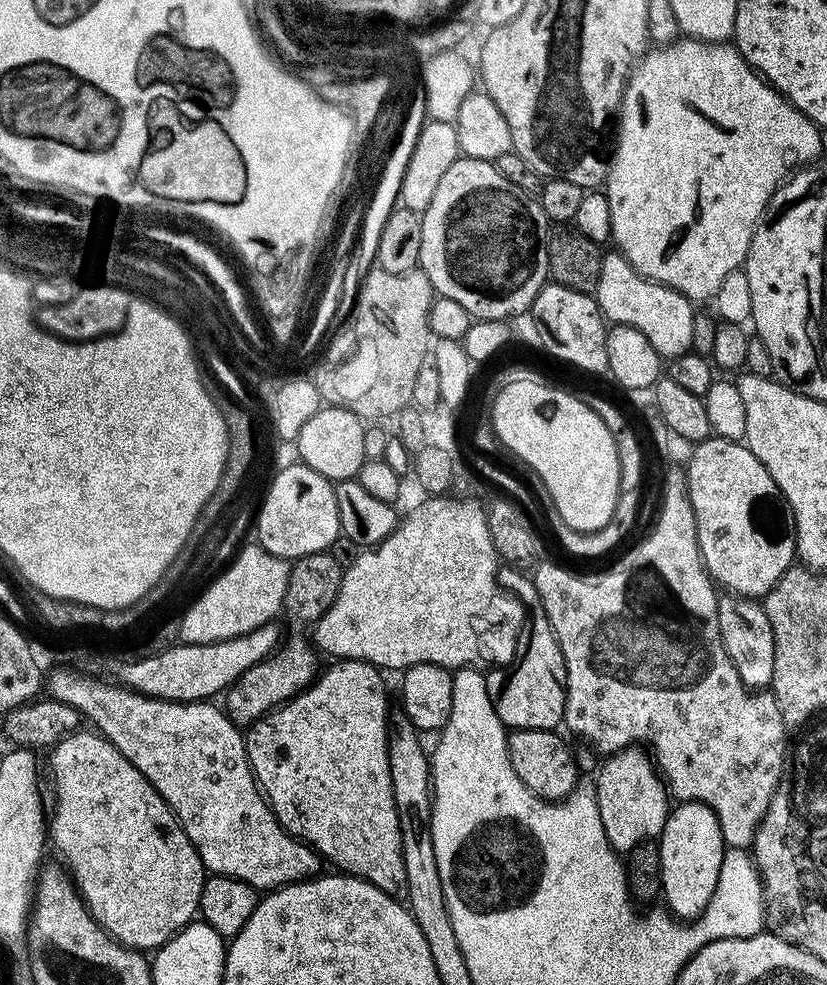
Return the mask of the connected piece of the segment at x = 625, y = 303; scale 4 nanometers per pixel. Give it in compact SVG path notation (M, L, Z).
M605 251L603 253L604 261L602 262L602 270L600 271L598 286L594 293L596 303L601 306L606 306L607 315L609 317L612 315L614 318L613 321L615 321L616 324L629 324L638 330L642 330L642 334L646 334L646 338L650 338L650 346L654 346L654 350L658 350L658 354L661 358L681 356L684 352L689 351L689 349L693 347L693 301L683 296L681 292L676 292L672 288L669 288L666 284L658 284L655 280L648 280L646 277L641 276L640 273L633 270L625 256L621 256L619 251L611 251L612 252Z

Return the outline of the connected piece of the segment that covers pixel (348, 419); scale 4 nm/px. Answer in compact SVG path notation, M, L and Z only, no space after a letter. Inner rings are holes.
M324 406L314 414L314 418L310 418L310 422L306 422L306 426L302 426L296 435L294 447L300 451L299 459L310 466L310 470L318 470L318 474L333 482L350 480L359 477L360 467L366 459L364 427L365 421L350 410L339 406Z

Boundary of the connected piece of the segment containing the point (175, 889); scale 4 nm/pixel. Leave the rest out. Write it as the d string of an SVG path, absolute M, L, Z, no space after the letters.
M95 730L73 732L65 740L59 740L51 749L50 755L52 757L48 760L48 768L52 771L52 784L56 787L56 813L53 816L51 813L50 816L51 847L53 844L64 855L65 862L63 861L63 863L70 873L70 879L76 891L79 892L85 906L88 907L89 914L99 922L100 927L108 935L126 948L137 950L155 950L159 948L167 940L172 939L176 933L181 932L187 924L193 923L195 916L192 915L199 910L200 899L203 898L204 892L206 896L206 869L198 850L190 842L190 838L186 838L182 826L176 820L176 815L170 810L170 806L165 800L160 797L158 790L154 790L151 782L99 732Z

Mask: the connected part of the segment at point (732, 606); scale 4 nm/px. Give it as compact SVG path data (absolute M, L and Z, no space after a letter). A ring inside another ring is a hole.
M721 595L718 599L718 630L722 634L726 654L730 654L742 682L752 690L767 689L769 687L768 683L773 683L774 680L774 634L772 633L772 624L768 620L768 615L764 612L763 603L747 596Z

